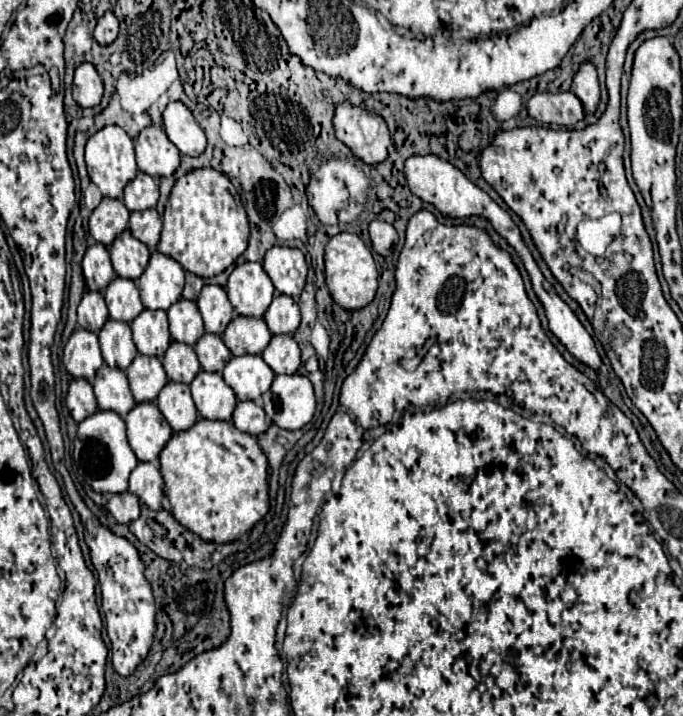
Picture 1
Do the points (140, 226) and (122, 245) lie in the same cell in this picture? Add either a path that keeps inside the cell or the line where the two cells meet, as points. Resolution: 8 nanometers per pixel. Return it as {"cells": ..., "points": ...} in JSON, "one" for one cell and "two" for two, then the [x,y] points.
{"cells":"two","points":[[129,228],[130,231],[134,234],[134,237],[137,237],[140,241],[142,241],[142,243],[145,243],[151,252]]}

